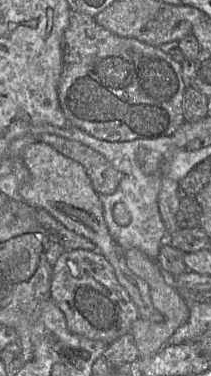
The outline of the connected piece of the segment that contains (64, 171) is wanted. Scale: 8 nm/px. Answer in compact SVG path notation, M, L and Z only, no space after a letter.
M43 142L29 144L22 158L29 171L29 178L20 188L20 201L32 208L46 210L65 228L93 242L97 251L114 268L118 282L136 305L139 318L153 323L163 322L163 316L152 303L148 284L131 272L126 263L125 250L111 237L104 220L103 205L84 167Z

